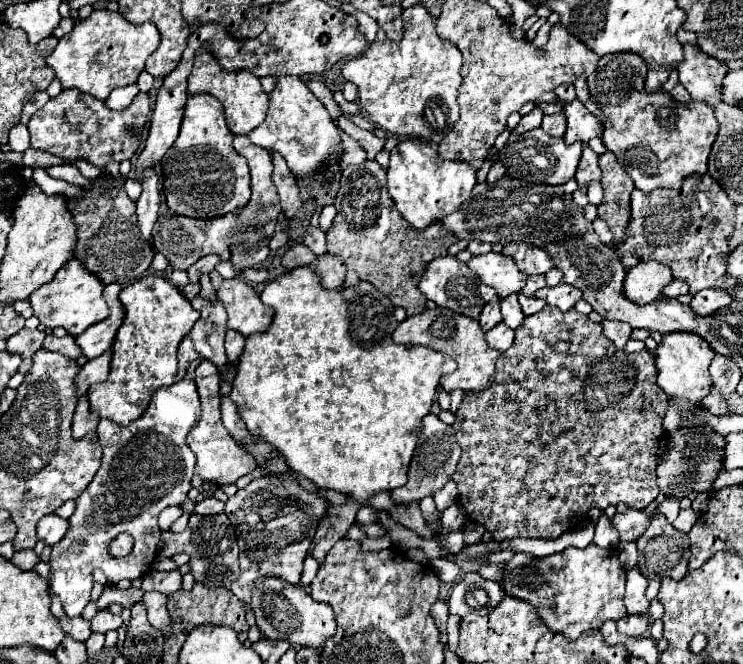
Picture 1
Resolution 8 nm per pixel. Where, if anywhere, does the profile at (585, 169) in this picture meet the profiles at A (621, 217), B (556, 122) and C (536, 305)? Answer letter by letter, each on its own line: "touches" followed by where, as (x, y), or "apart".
A: touches (599, 167)
B: apart
C: apart

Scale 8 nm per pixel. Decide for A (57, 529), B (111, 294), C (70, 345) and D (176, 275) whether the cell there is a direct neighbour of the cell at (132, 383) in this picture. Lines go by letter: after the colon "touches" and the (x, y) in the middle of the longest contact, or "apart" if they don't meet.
A: apart
B: touches (123, 318)
C: apart
D: touches (170, 281)

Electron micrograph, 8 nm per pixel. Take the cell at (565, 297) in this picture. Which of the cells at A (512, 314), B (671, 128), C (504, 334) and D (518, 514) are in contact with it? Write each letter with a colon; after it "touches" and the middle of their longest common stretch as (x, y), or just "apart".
A: apart
B: apart
C: apart
D: touches (559, 308)

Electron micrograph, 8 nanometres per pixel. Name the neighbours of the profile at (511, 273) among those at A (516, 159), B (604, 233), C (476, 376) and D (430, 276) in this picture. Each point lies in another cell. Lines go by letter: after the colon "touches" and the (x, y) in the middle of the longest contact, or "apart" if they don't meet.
A: apart
B: apart
C: apart
D: touches (480, 279)

